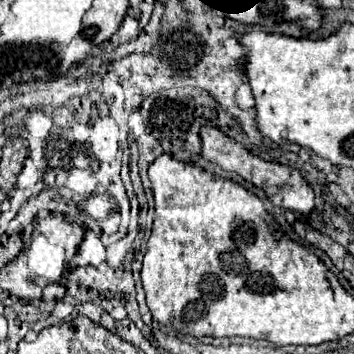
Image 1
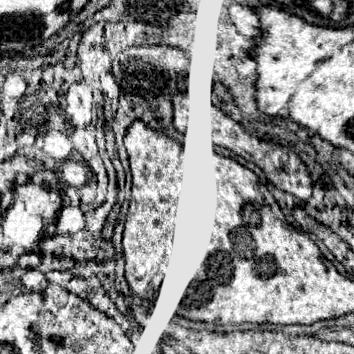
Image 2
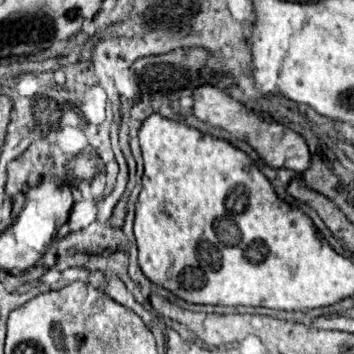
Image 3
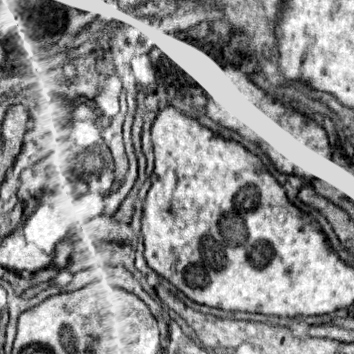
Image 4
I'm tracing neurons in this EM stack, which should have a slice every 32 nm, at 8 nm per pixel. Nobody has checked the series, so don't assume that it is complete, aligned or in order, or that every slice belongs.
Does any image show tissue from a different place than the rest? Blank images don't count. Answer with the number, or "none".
none

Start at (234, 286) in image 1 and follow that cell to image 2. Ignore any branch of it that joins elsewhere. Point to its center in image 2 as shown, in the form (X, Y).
(224, 241)

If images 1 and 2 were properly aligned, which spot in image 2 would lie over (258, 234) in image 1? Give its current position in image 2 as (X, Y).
(263, 216)

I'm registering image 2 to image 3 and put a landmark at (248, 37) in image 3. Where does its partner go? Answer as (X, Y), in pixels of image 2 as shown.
(258, 55)

